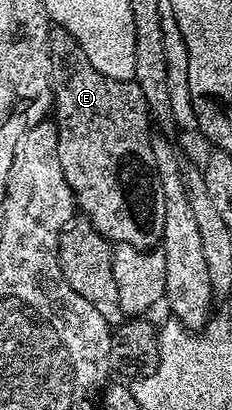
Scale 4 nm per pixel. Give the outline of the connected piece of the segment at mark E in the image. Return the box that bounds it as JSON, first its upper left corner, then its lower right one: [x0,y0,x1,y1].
[48,28,164,248]

